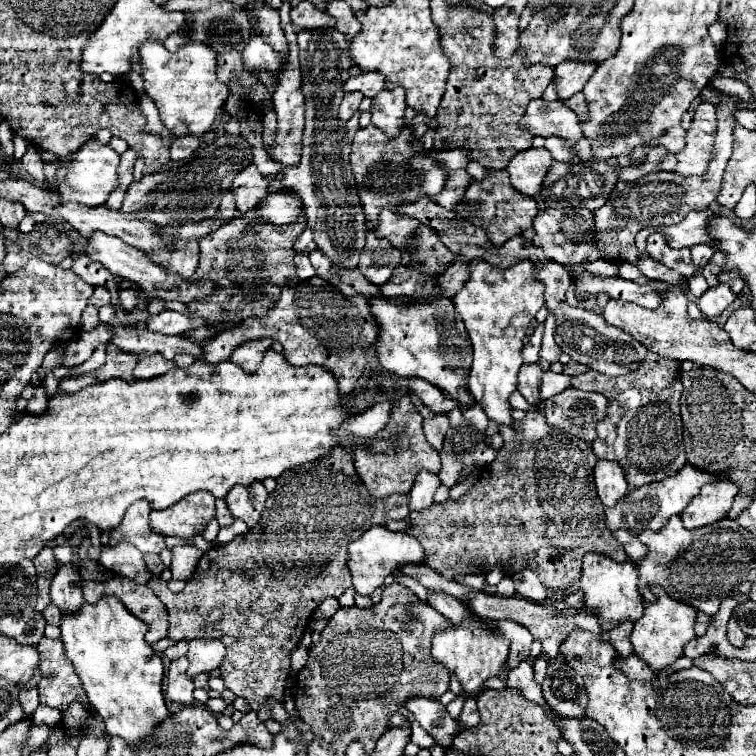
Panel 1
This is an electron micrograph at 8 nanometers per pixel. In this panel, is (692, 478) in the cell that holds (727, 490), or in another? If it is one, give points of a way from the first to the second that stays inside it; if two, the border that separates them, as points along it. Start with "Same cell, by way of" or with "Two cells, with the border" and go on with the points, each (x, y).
Two cells, with the border (679, 515), (686, 508), (689, 500), (695, 497), (704, 485), (719, 481), (722, 477)

